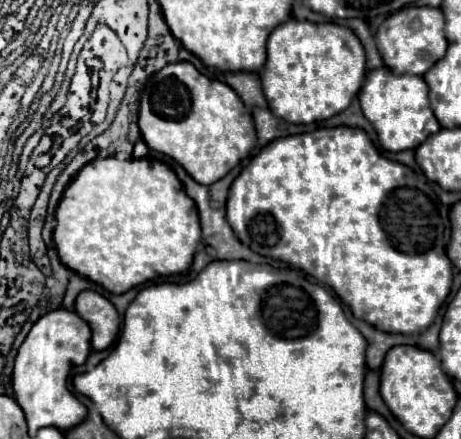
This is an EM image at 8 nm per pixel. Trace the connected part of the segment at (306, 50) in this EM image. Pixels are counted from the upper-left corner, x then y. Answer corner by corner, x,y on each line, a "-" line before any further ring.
289,18
267,40
267,62
261,70
263,92
271,112
287,122
311,124
343,112
363,86
363,78
365,50
347,26

